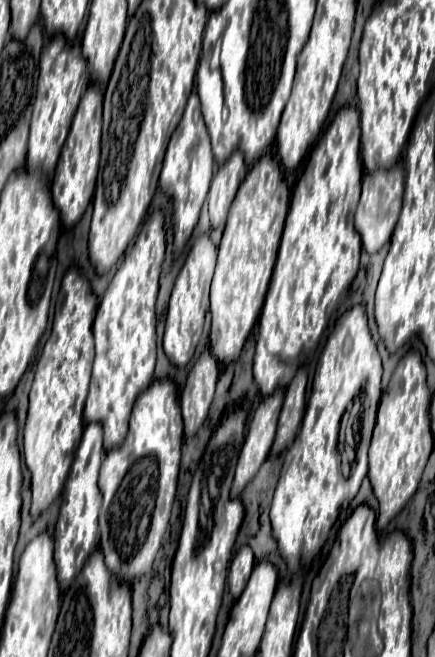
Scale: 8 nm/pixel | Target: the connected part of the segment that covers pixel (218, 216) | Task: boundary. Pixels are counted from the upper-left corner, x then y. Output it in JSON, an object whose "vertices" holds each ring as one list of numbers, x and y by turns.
{"vertices":[[236,150,214,174,210,192,208,192,208,212,210,222,216,228,224,228,230,200,234,198,234,192,238,190,238,184,242,182,242,176,246,176,246,164,240,150]]}

